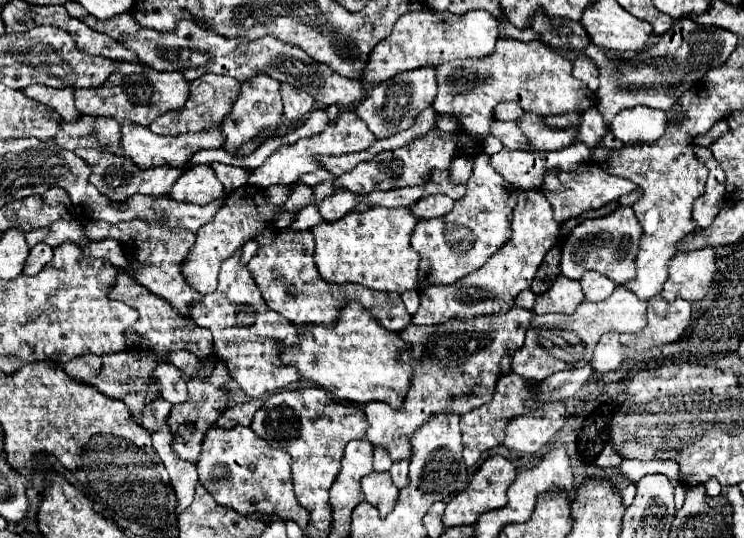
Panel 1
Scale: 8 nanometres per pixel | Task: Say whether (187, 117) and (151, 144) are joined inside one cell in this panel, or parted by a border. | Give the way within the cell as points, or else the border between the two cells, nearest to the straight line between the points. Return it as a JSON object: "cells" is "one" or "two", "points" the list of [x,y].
{"cells":"two","points":[[149,126],[149,129],[157,135],[173,136],[187,133],[195,134],[196,132],[215,128],[222,124]]}

